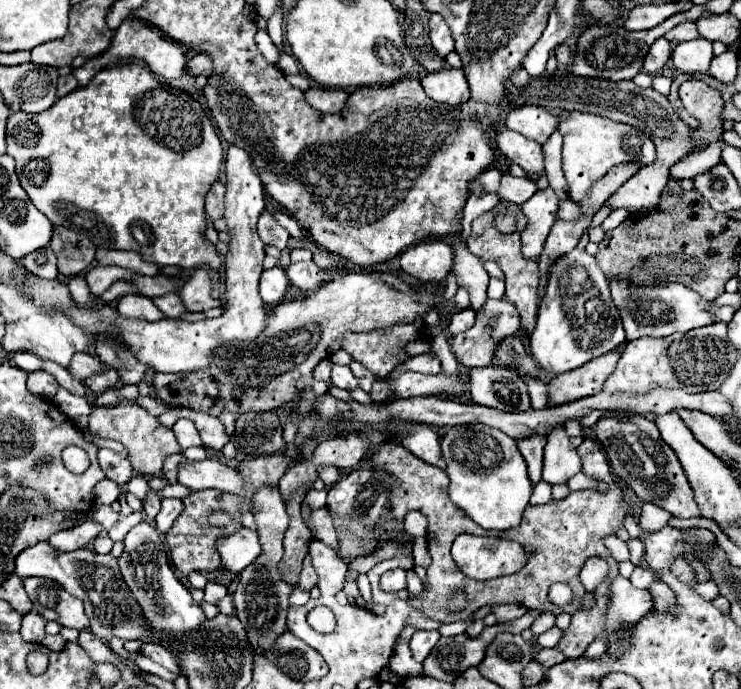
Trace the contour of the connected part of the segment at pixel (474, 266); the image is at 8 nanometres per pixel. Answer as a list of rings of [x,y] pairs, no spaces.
[[[463,241],[455,243],[455,265],[453,271],[457,275],[457,283],[465,285],[471,295],[471,309],[479,311],[487,301],[487,283],[489,275],[481,265],[481,259],[467,251]]]

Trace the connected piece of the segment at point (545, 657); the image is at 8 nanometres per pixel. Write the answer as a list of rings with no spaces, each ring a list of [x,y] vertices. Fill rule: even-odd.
[[[541,649],[541,651],[537,653],[537,661],[539,661],[545,669],[549,669],[549,667],[553,667],[553,665],[563,663],[563,661],[565,661],[565,655],[563,655],[559,649]]]

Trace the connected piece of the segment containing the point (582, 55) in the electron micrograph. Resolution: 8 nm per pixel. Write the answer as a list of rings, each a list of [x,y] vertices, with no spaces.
[[[677,13],[649,31],[627,31],[621,25],[591,25],[577,41],[577,53],[571,65],[571,73],[581,75],[581,77],[601,77],[601,79],[611,79],[611,81],[633,79],[641,71],[645,53],[649,51],[653,41],[663,37],[669,29],[673,29],[685,19],[687,19],[685,13]]]

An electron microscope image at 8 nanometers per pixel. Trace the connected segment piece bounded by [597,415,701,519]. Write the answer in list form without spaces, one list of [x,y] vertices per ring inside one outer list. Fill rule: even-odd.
[[[609,415],[597,421],[597,439],[603,445],[613,471],[629,485],[641,501],[651,501],[675,517],[691,519],[701,517],[701,511],[693,499],[693,489],[679,465],[677,455],[669,445],[661,441],[657,425],[643,415]]]

